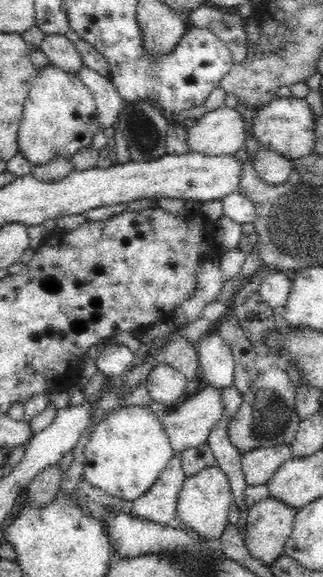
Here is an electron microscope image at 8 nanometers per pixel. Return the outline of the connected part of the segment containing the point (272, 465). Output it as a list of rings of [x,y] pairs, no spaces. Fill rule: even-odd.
[[[290,445],[252,448],[241,454],[242,469],[248,486],[267,483],[288,458],[292,458]]]

